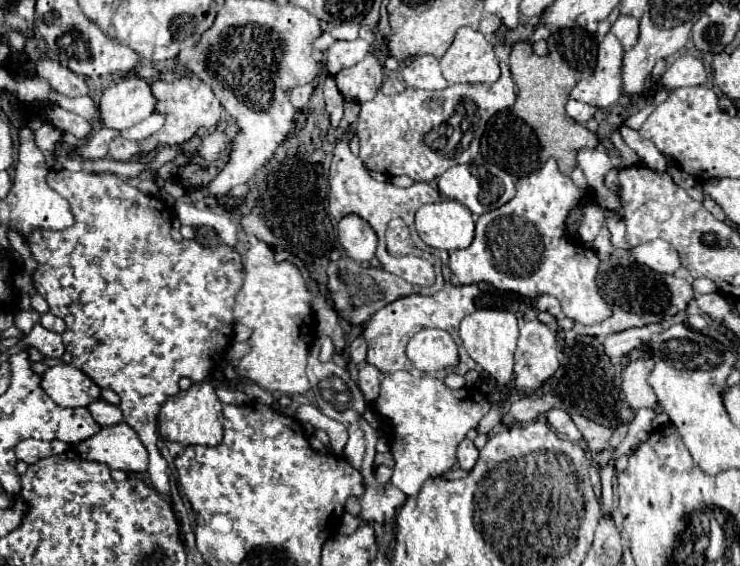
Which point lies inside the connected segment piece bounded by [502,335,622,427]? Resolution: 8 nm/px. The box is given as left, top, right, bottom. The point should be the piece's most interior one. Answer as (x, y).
(581, 386)

